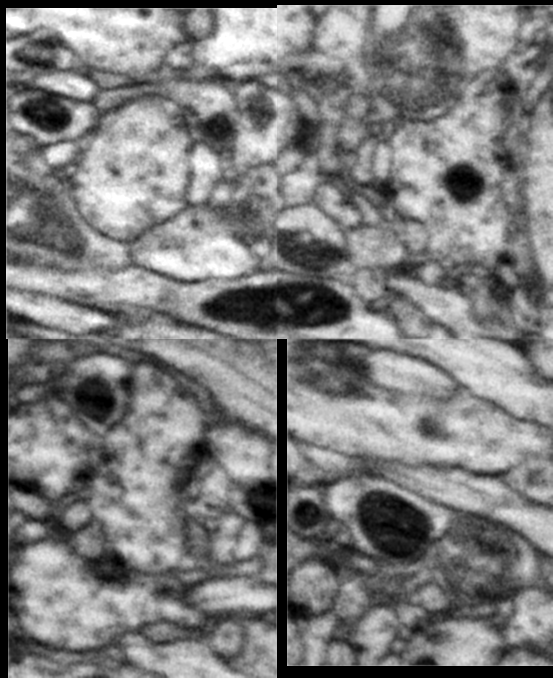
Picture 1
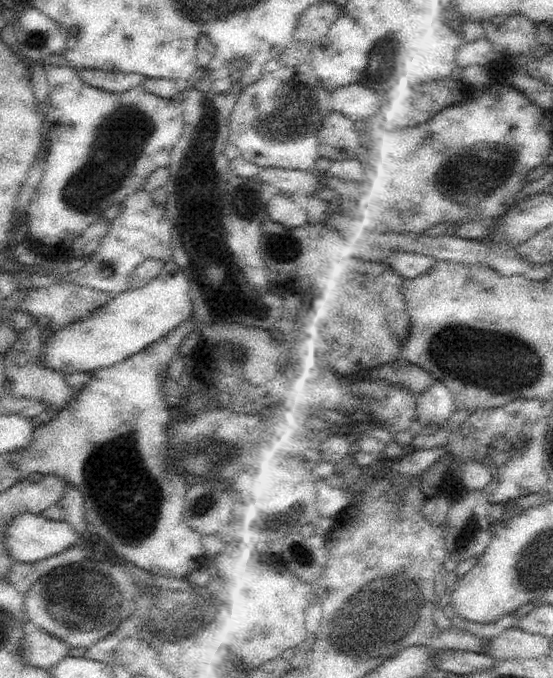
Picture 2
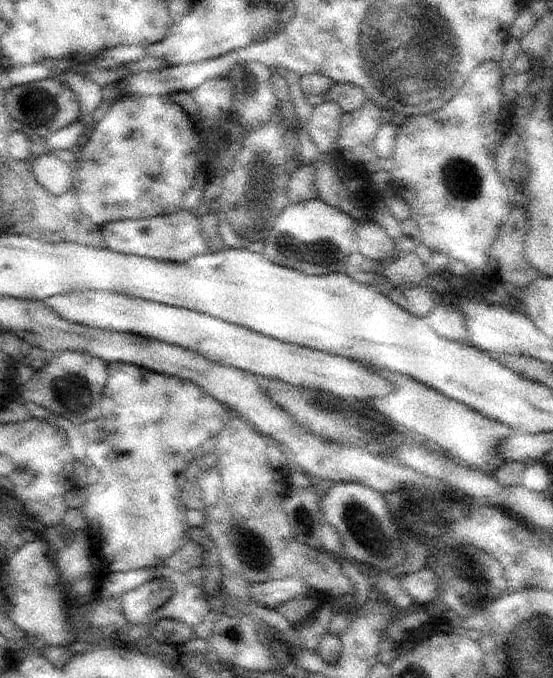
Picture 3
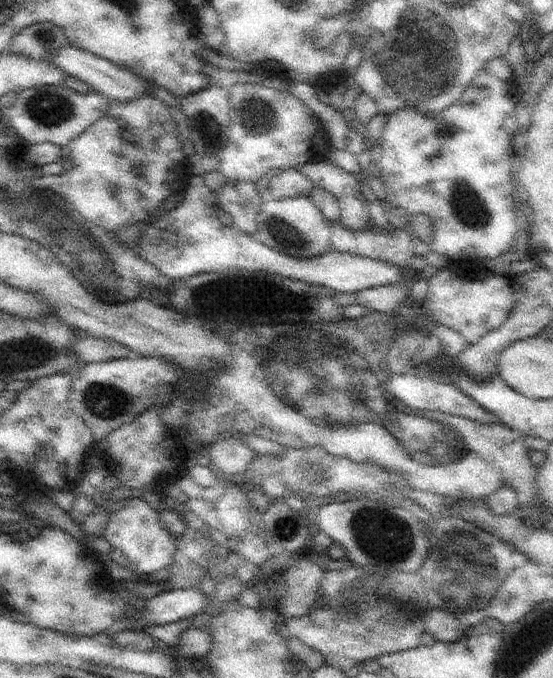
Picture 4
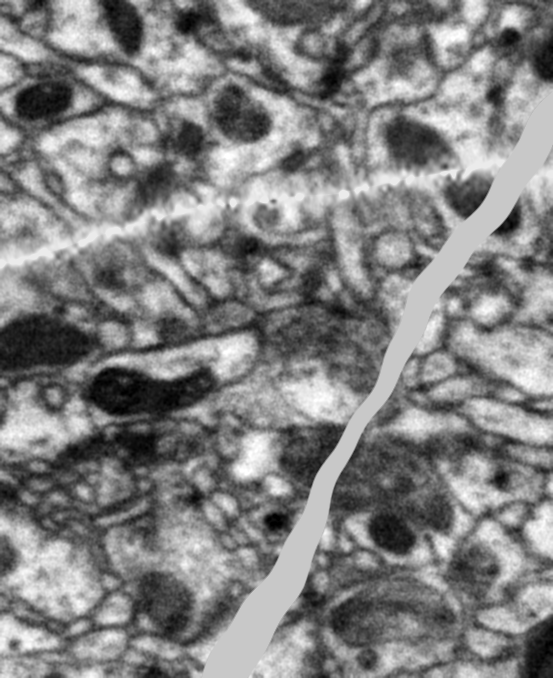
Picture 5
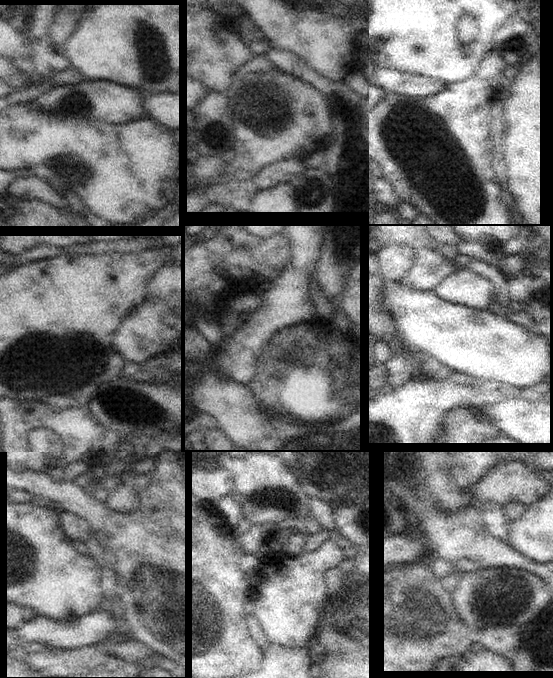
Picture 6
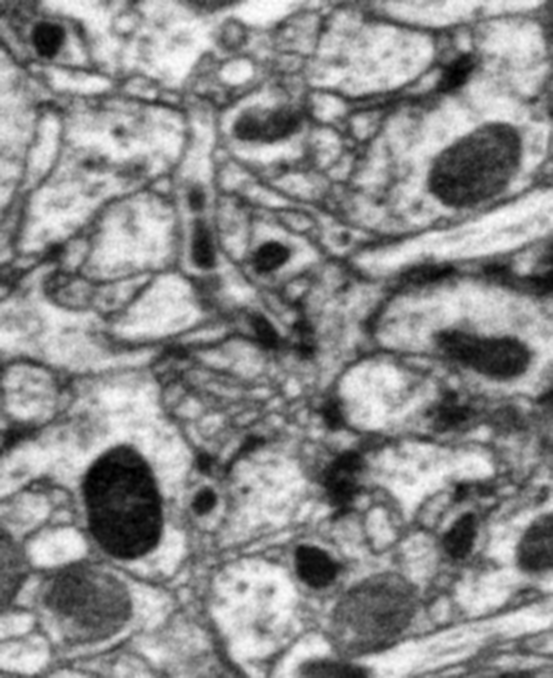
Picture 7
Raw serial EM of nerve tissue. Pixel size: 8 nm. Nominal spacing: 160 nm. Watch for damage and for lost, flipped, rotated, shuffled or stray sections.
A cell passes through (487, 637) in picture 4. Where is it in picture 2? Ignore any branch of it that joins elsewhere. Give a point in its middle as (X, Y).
(78, 677)

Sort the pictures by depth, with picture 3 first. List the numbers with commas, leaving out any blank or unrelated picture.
3, 1, 4, 5, 6, 2, 7

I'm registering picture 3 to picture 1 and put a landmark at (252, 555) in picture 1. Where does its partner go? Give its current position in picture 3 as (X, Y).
(245, 555)

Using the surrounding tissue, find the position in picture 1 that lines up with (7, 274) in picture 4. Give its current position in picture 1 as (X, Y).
(12, 281)

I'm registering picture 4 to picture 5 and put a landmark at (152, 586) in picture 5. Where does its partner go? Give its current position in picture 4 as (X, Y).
(158, 597)

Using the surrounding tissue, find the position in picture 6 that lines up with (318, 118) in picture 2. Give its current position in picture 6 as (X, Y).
(238, 110)

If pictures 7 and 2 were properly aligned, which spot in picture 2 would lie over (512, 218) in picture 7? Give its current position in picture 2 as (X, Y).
(510, 224)

